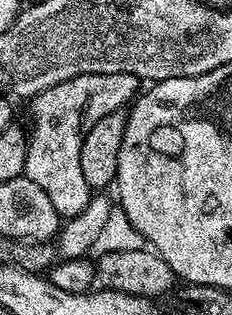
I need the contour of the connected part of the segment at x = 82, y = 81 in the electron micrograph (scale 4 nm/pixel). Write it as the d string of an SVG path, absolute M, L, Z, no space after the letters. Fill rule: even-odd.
M95 73L94 75L80 75L71 81L63 81L46 91L40 91L38 95L28 100L27 107L33 114L33 131L28 132L29 148L27 149L27 165L24 178L35 181L47 197L51 197L51 203L62 217L72 217L83 213L87 209L91 198L91 188L87 180L83 178L83 169L79 166L79 153L87 133L107 113L122 110L138 94L139 81L134 75L127 73Z

